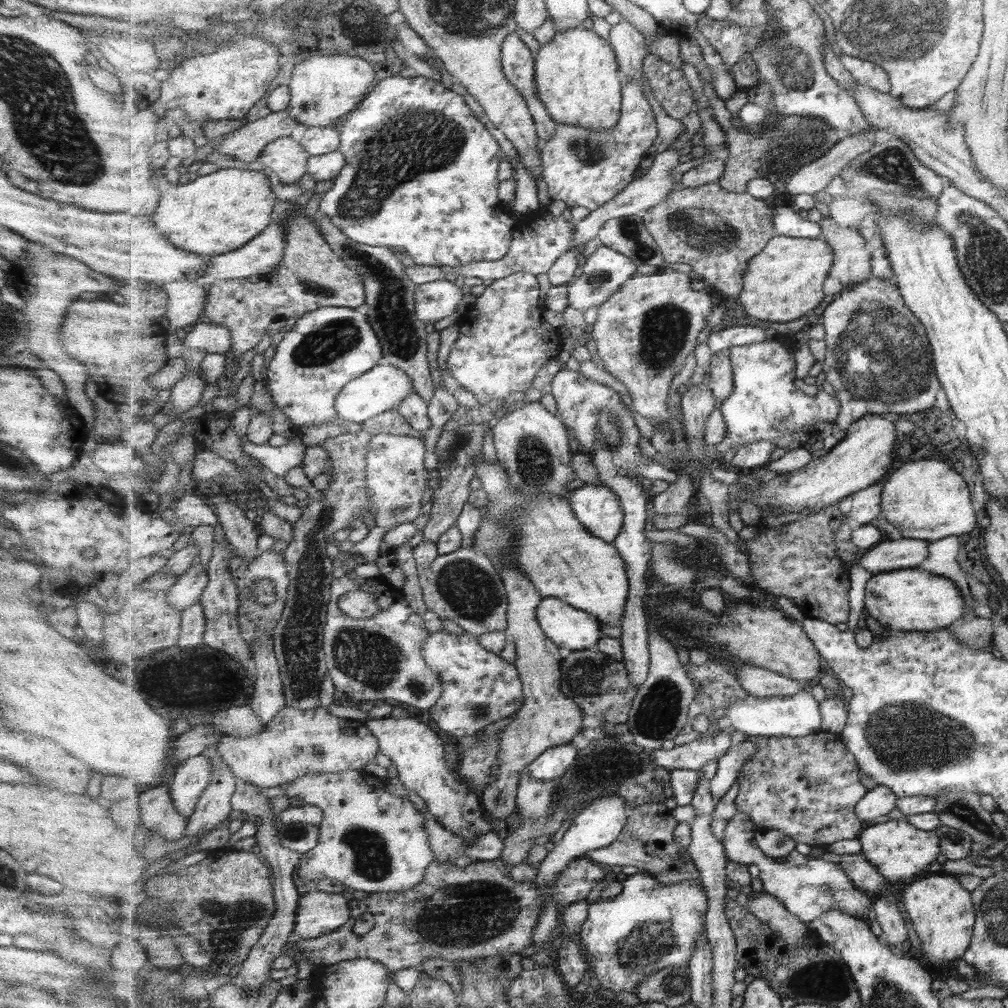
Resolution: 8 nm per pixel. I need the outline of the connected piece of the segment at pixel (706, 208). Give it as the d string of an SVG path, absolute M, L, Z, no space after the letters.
M713 182L695 188L679 188L669 194L662 204L647 210L641 217L658 242L667 264L684 262L692 268L692 275L703 281L713 293L722 296L739 298L744 288L745 268L752 258L761 254L767 244L778 234L773 225L774 208L755 195L727 190L718 182Z

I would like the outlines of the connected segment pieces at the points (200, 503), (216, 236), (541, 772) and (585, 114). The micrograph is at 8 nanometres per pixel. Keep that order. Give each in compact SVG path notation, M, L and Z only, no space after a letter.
M185 493L176 501L174 507L175 523L179 526L196 528L201 524L209 524L215 527L220 523L215 510L201 496Z
M165 168L156 172L155 186L159 186L161 202L159 210L153 214L153 222L181 250L191 250L209 258L227 254L257 238L274 221L278 195L271 186L271 178L263 170L221 168L185 184L167 182Z
M572 742L563 744L563 746L555 746L534 760L529 765L529 770L535 778L555 780L569 770L569 766L577 760L577 756L579 756L579 749L575 748Z
M579 26L556 33L549 43L540 45L536 61L538 96L558 123L581 125L587 129L613 129L622 114L622 88L619 80L619 62L609 39L601 38L597 31Z

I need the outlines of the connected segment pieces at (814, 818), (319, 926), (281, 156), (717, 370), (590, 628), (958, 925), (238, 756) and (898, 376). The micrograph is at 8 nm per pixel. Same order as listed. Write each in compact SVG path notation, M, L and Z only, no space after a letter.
M821 731L807 737L759 737L745 738L757 745L757 752L743 764L737 776L739 794L736 805L739 812L749 815L756 830L781 830L798 843L828 847L838 840L855 840L861 836L867 824L858 816L858 804L870 791L861 784L856 756L847 748L837 733Z
M311 889L302 894L295 934L299 934L300 939L320 938L332 934L352 918L349 900L347 892L329 894Z
M291 136L278 138L265 147L260 160L277 173L283 184L295 184L308 173L311 154L300 141Z
M721 352L713 354L709 374L709 389L719 403L727 401L735 391L735 373L730 356L725 356Z
M544 597L539 604L538 621L545 634L561 649L598 650L602 640L603 624L599 618L560 598Z
M941 872L927 874L911 882L900 899L920 939L923 956L919 958L925 964L941 966L963 959L974 938L977 911L972 893L962 886L958 876Z
M289 705L261 734L247 738L223 735L216 747L238 778L259 787L281 786L307 774L363 770L365 765L375 762L380 751L378 738L364 720L335 716L323 706L301 710Z
M871 276L857 286L842 289L831 299L822 315L826 334L823 371L839 402L843 403L843 414L837 420L842 431L845 431L845 428L849 430L853 422L868 415L889 415L896 418L933 407L942 382L936 373L930 338L926 326L907 306L897 283Z

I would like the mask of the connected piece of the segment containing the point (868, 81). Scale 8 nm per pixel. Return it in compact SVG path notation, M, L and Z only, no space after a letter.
M844 53L840 56L840 60L847 70L851 72L857 83L867 85L881 93L891 92L890 74L875 62L848 56Z

